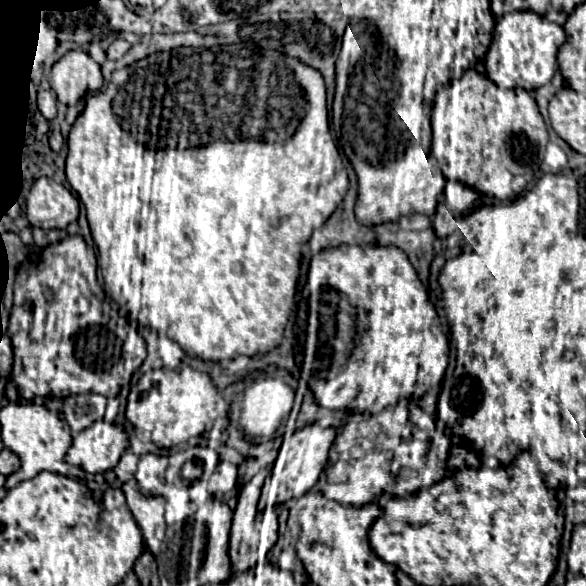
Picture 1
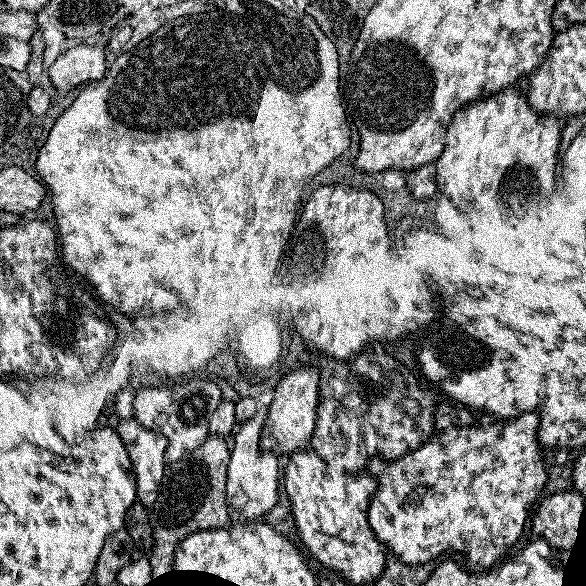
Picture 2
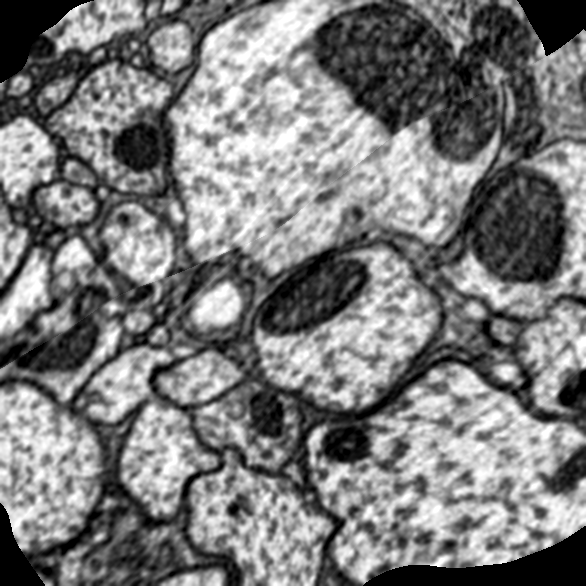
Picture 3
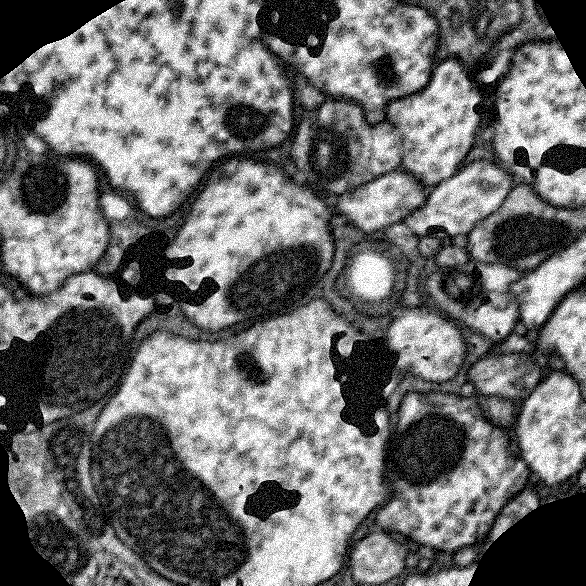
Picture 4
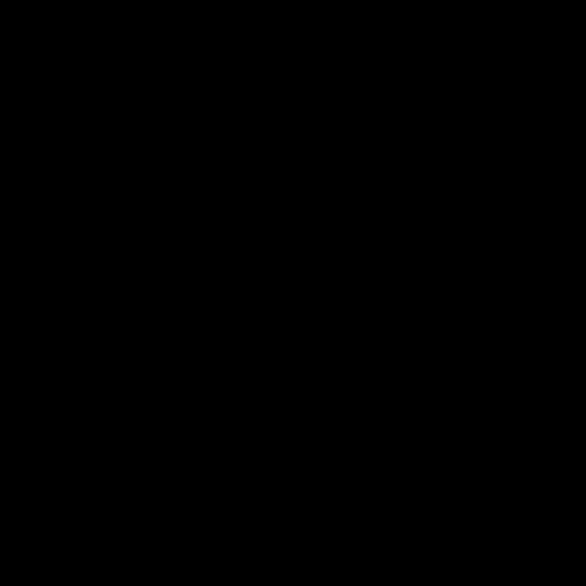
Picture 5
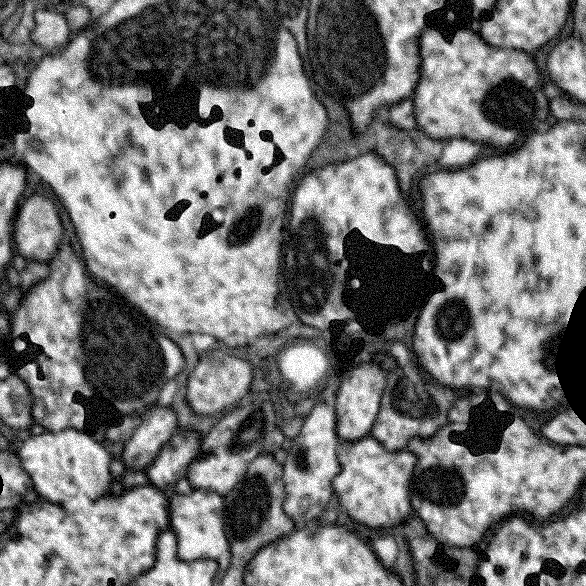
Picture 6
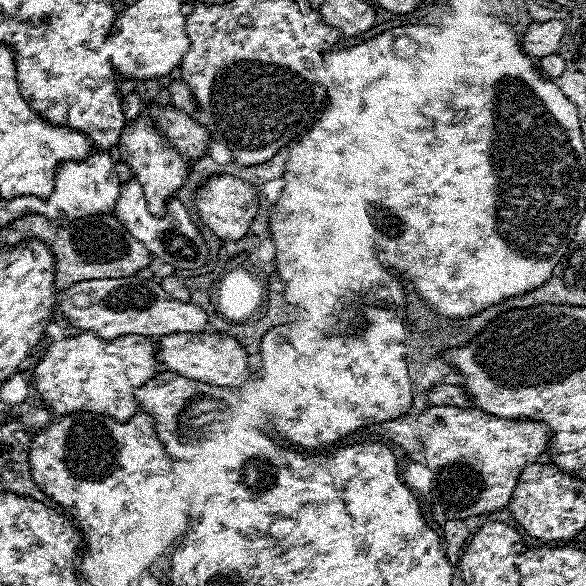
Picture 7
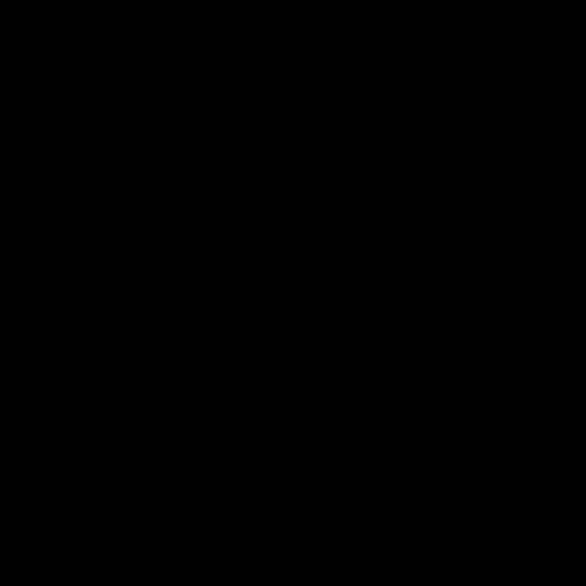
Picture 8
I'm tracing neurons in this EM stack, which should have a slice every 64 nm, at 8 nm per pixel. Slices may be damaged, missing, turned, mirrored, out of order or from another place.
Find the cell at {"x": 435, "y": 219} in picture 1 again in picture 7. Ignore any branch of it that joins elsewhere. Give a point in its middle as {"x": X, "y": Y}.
{"x": 452, "y": 395}

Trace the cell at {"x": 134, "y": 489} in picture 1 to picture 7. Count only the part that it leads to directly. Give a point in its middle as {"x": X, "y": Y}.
{"x": 78, "y": 189}

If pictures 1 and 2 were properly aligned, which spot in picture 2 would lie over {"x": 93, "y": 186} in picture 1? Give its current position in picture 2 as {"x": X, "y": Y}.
{"x": 66, "y": 178}

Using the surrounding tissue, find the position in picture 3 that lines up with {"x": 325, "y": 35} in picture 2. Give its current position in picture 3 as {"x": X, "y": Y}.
{"x": 499, "y": 130}

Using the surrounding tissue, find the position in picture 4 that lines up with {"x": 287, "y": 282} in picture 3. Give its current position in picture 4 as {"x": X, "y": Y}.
{"x": 308, "y": 292}

